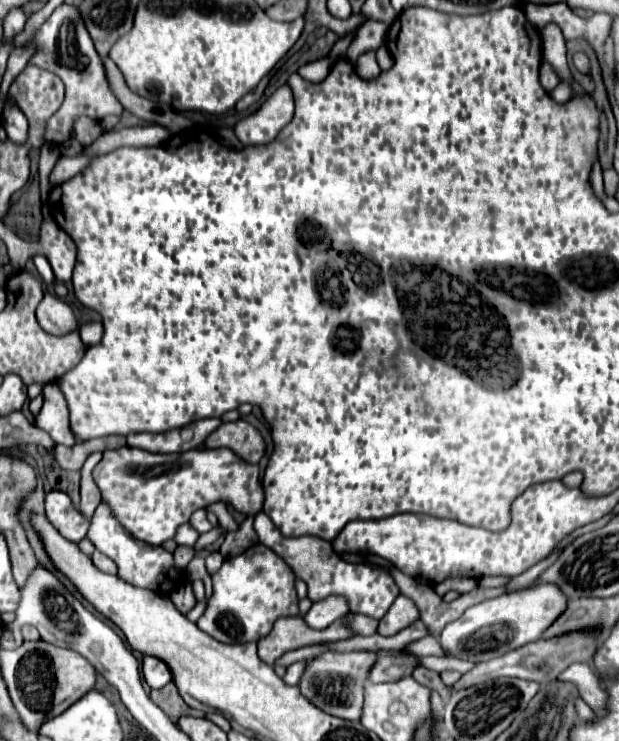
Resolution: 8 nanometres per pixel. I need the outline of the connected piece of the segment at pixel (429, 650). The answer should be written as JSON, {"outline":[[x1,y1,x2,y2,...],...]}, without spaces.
{"outline":[[432,635,420,639,420,641,414,641,406,647,410,653,418,655,418,657,424,657,424,655,436,655,436,657,444,657,444,649,440,649,440,641]]}

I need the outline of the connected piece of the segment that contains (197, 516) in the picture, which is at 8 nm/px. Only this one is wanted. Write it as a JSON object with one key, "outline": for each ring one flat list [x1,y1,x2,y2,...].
{"outline":[[198,509,198,511,192,513,192,517,190,517,190,525,192,525,198,533,206,533,206,531,212,529,212,525,210,525,208,519,206,519,206,511,204,511,204,509]]}

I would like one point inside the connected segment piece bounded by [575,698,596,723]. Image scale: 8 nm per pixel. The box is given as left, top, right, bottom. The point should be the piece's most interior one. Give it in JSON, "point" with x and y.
{"point":[586,714]}

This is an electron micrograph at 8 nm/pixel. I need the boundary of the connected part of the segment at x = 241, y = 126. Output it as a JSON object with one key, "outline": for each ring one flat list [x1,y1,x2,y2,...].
{"outline":[[282,85,278,87,252,115,240,119,234,127,236,137,242,145,264,145,270,143,294,115,292,91]]}

